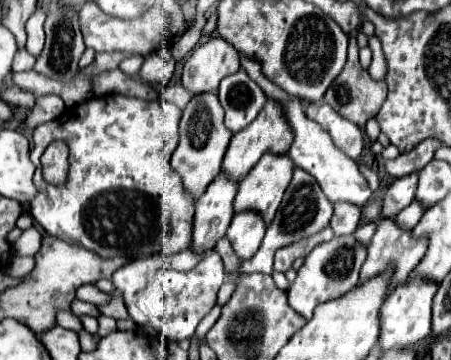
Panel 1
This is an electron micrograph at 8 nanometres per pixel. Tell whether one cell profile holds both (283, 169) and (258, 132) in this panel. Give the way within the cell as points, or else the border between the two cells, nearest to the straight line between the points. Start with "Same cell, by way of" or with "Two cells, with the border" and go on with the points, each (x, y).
Two cells, with the border (238, 184), (257, 165), (261, 157), (264, 157), (266, 154), (288, 154)

